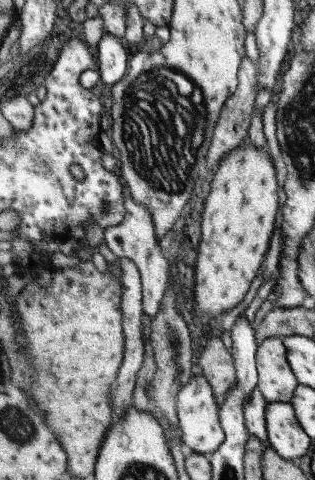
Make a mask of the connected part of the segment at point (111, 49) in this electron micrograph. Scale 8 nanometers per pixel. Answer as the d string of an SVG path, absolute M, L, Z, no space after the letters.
M104 34L99 40L95 61L103 83L114 85L127 73L129 62L127 51L120 40L113 35Z

